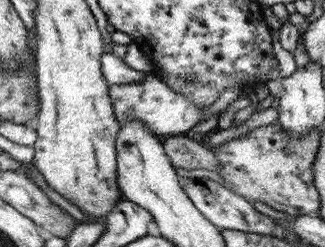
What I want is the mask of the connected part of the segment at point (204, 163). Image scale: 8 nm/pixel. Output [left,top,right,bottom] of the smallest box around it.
[162,134,217,170]

